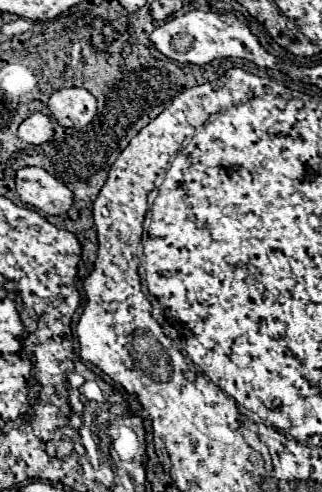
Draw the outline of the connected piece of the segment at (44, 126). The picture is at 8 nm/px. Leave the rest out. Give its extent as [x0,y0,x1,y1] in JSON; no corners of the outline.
[18,112,54,144]

